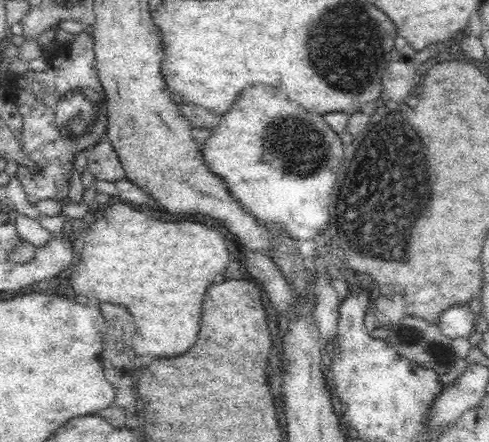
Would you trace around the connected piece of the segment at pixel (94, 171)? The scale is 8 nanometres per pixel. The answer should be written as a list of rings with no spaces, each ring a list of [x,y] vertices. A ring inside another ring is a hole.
[[[103,137],[94,145],[87,154],[87,170],[95,180],[106,180],[106,182],[124,180],[123,166],[108,139]]]

